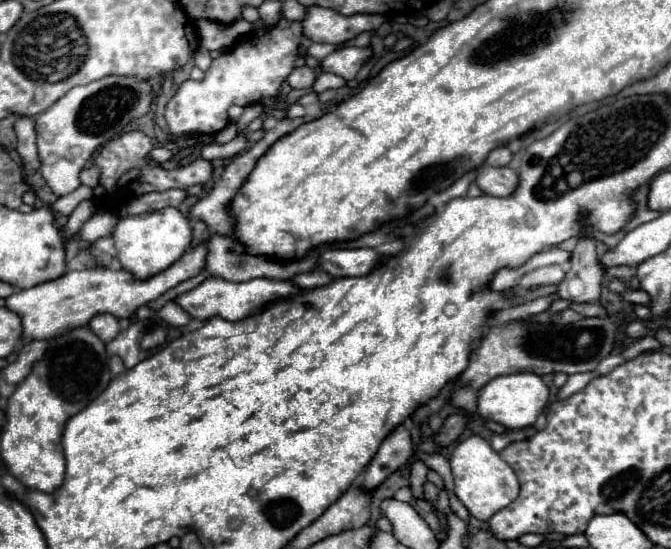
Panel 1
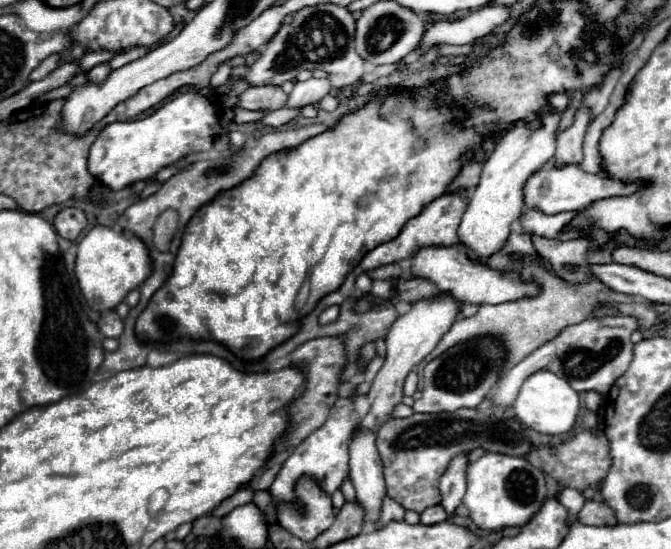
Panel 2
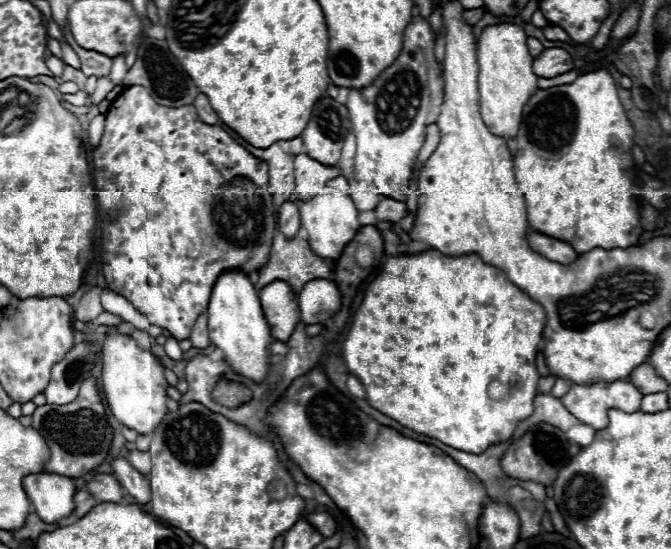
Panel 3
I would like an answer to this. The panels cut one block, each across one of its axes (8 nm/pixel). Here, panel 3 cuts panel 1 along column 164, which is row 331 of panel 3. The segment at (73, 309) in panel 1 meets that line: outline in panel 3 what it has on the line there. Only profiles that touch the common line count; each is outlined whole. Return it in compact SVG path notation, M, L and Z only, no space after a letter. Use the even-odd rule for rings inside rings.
M276 280L274 284L268 284L262 290L258 290L258 296L272 338L286 342L300 320L296 294L286 282Z

